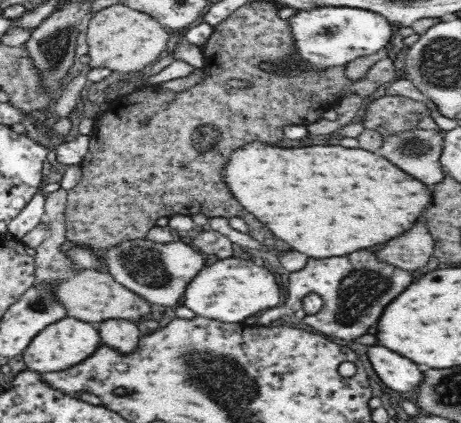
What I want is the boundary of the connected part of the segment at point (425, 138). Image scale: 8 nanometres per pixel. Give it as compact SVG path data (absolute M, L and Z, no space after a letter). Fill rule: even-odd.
M404 130L384 139L380 156L386 156L400 170L432 186L442 180L445 172L439 163L443 147L443 133L434 130Z

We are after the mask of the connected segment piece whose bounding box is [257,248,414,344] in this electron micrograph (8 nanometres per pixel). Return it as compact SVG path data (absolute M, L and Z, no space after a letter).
M368 248L356 250L354 254L346 254L340 258L336 258L336 256L334 258L307 257L306 264L300 270L289 272L286 302L262 312L257 318L257 325L268 326L284 317L294 317L296 312L301 310L303 298L308 294L316 294L324 303L322 310L318 314L307 315L302 322L316 328L330 340L348 344L354 338L366 334L366 330L372 324L376 324L378 316L382 314L382 310L390 302L390 298L394 298L402 290L406 290L412 284L412 280L414 280L412 272L380 260L378 252L370 252Z

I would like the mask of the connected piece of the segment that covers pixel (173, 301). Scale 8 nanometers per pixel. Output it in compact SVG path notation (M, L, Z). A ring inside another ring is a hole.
M147 238L124 240L98 253L114 282L145 298L152 305L173 307L180 304L187 282L205 265L206 259L187 240L155 242Z

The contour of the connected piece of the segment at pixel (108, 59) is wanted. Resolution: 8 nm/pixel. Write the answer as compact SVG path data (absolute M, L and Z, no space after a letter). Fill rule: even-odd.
M124 3L111 5L94 14L84 31L91 60L88 67L104 67L118 72L140 72L164 53L168 42L168 33L160 22Z

